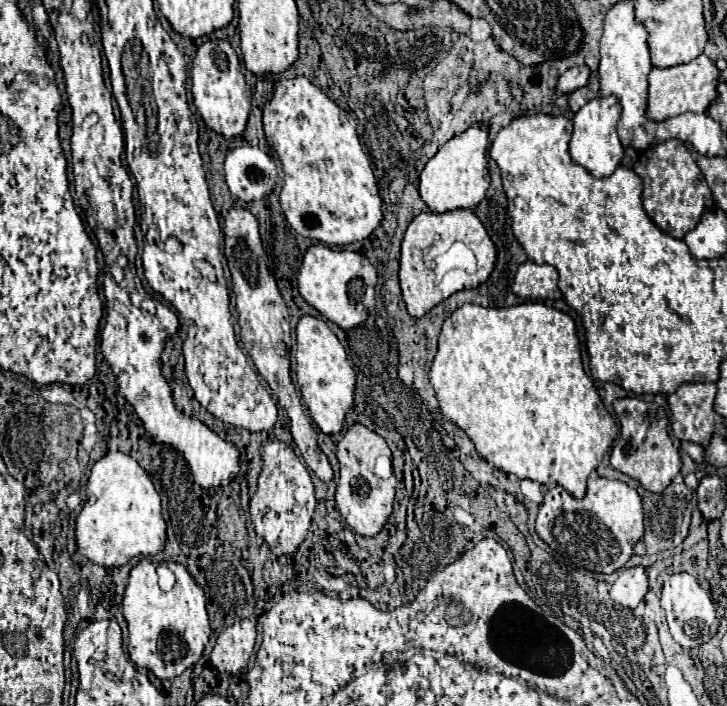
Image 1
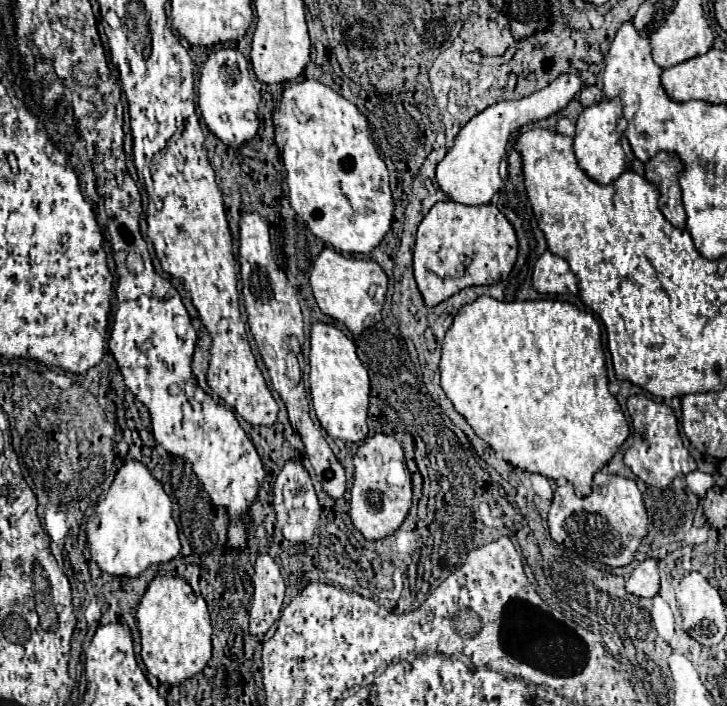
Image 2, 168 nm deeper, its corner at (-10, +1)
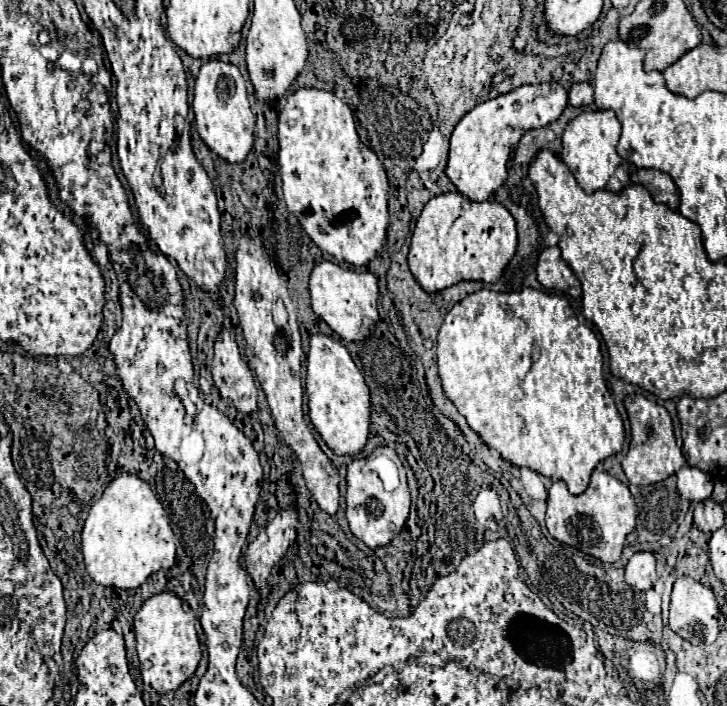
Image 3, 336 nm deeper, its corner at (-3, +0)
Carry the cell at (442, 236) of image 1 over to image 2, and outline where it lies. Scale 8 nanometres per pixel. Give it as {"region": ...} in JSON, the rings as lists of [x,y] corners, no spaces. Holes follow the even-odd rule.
{"region":[[[441,201],[431,207],[431,211],[423,217],[417,229],[415,249],[413,249],[413,269],[415,281],[421,291],[421,297],[427,307],[435,307],[451,295],[459,293],[465,287],[473,285],[495,285],[503,277],[507,277],[517,259],[517,239],[511,223],[503,217],[503,213],[495,205],[469,207],[455,201]],[[465,253],[471,257],[471,265],[467,267],[468,258],[461,257],[461,263],[455,279],[455,269],[459,265],[459,255]]]}

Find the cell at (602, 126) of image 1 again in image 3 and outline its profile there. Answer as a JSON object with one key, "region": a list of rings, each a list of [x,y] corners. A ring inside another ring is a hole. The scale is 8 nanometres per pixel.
{"region":[[[588,110],[576,116],[562,134],[562,162],[570,168],[584,192],[592,194],[596,190],[620,192],[630,184],[628,162],[616,152],[620,138],[620,122],[612,110]]]}

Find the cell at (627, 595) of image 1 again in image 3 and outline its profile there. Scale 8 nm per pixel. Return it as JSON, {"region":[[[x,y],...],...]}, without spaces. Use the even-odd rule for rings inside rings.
{"region":[[[636,552],[626,564],[626,584],[636,590],[652,588],[656,580],[656,558],[654,552]]]}

